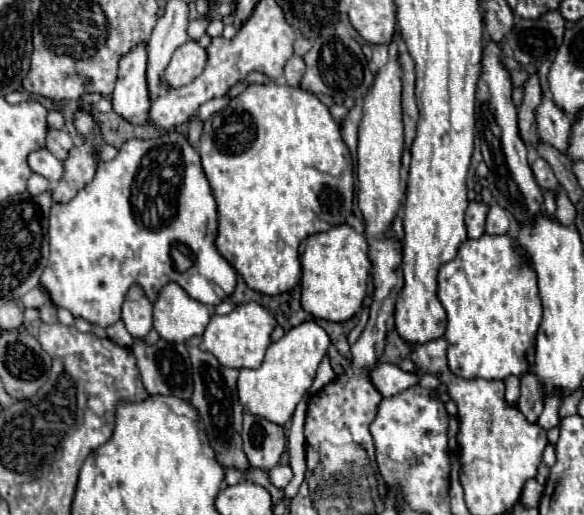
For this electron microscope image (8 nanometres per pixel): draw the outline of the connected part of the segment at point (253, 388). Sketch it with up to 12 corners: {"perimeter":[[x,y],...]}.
{"perimeter":[[315,321],[271,343],[241,369],[243,411],[291,419],[329,343]]}

